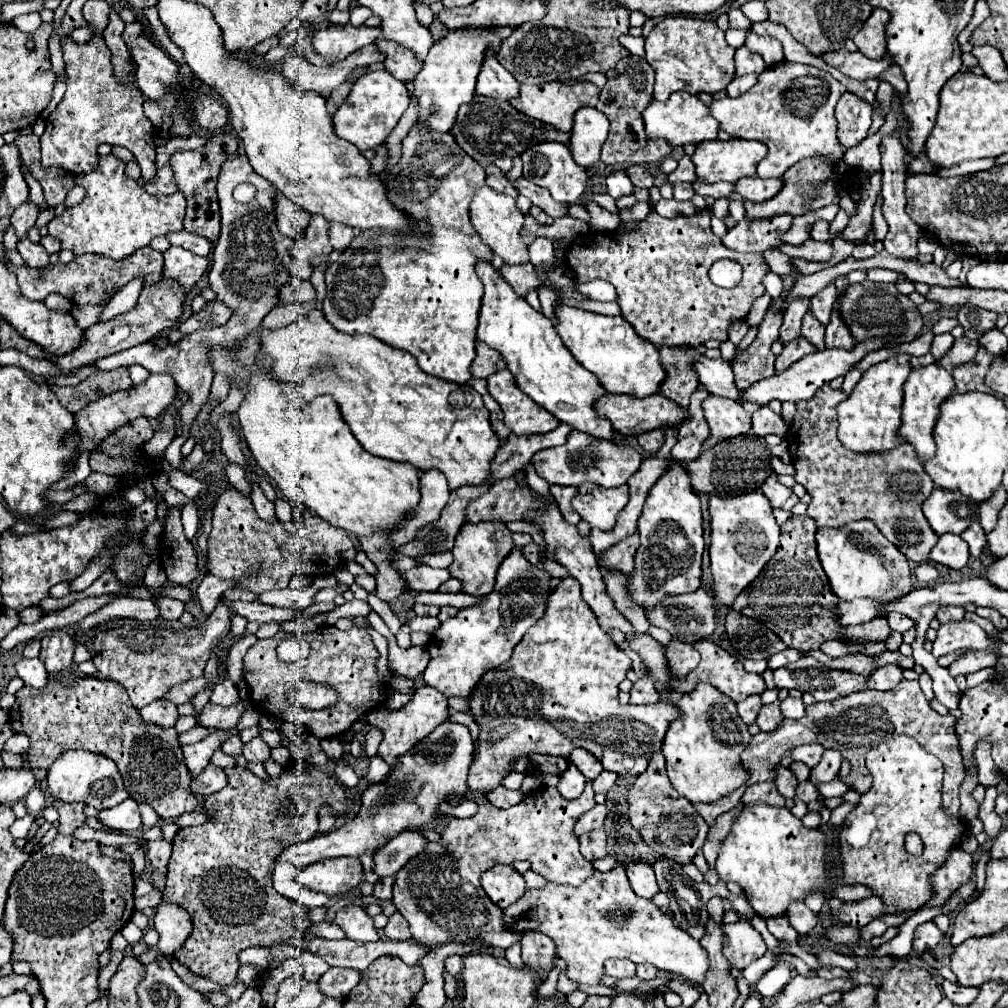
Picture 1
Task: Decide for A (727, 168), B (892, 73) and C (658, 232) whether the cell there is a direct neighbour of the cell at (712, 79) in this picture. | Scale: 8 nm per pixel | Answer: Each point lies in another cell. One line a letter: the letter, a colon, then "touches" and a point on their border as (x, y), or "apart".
A: apart
B: apart
C: apart

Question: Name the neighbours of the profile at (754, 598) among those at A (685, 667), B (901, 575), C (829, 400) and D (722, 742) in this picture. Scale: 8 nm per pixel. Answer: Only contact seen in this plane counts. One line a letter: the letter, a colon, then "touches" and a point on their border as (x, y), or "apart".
A: apart
B: touches (822, 566)
C: touches (812, 519)
D: apart

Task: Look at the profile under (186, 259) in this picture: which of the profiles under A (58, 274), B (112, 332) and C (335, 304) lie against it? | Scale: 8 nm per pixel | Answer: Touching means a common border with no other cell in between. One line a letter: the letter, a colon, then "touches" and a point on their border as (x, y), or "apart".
A: touches (163, 264)
B: touches (177, 282)
C: apart

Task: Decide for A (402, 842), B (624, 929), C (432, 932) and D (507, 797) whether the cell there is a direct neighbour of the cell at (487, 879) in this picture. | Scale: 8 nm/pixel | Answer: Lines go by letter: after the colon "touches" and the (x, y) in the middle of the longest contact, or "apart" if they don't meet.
A: apart
B: touches (516, 900)
C: touches (486, 892)
D: apart

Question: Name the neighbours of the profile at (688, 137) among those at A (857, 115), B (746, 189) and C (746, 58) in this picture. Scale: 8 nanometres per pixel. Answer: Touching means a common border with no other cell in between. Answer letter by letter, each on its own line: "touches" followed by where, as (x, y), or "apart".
A: apart
B: apart
C: apart

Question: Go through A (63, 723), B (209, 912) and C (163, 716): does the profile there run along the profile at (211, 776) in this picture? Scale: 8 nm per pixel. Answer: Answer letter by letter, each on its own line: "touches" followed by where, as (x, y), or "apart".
A: touches (191, 791)
B: touches (223, 787)
C: apart

